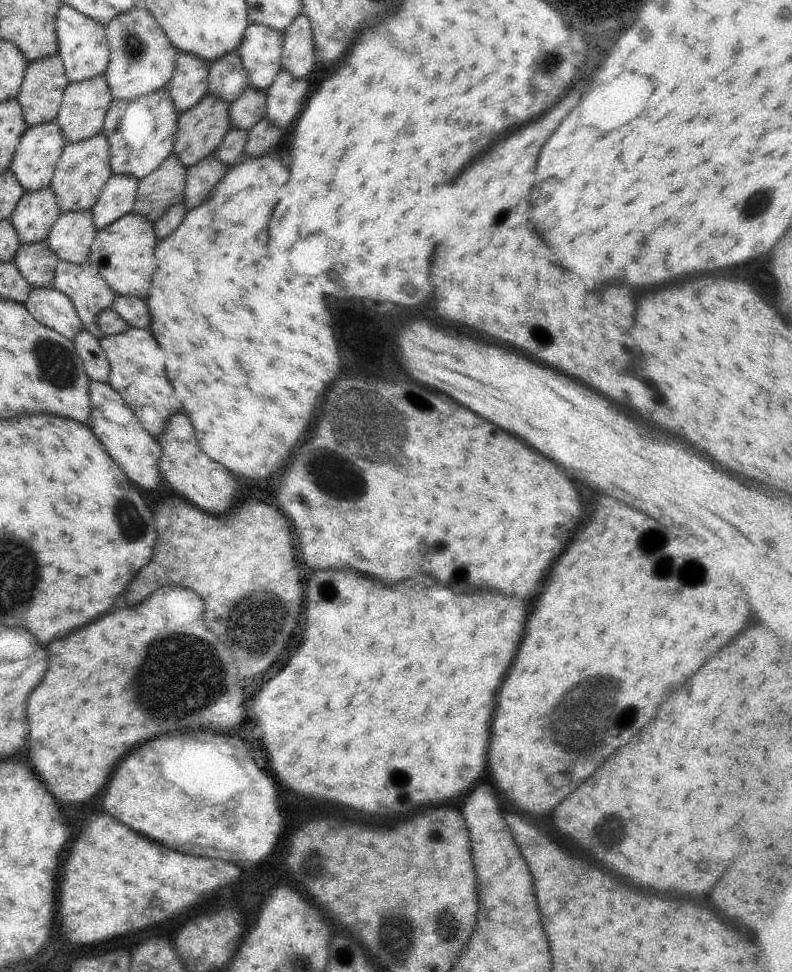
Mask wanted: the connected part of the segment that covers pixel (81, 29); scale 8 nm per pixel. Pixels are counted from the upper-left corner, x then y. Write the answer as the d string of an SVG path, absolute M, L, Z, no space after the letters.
M62 4L57 13L56 27L59 45L58 54L62 58L69 83L91 80L107 72L111 51L104 25L100 25L70 6Z

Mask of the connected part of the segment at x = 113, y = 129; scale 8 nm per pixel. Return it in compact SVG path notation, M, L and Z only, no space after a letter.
M166 87L134 101L113 100L103 129L110 144L113 175L133 175L140 180L154 172L173 154L178 120Z

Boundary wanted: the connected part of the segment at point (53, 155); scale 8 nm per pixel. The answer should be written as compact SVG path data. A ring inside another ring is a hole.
M55 121L27 128L10 166L11 172L15 175L25 193L33 194L51 187L58 160L66 146L67 143L64 141L61 130Z

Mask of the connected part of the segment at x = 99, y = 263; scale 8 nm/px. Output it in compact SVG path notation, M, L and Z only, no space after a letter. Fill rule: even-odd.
M128 212L110 226L97 230L88 264L92 270L96 270L96 274L100 274L100 278L104 278L104 282L108 282L108 286L112 286L112 294L115 296L122 294L146 300L156 268L156 244L158 240L152 222L144 218L144 214Z

